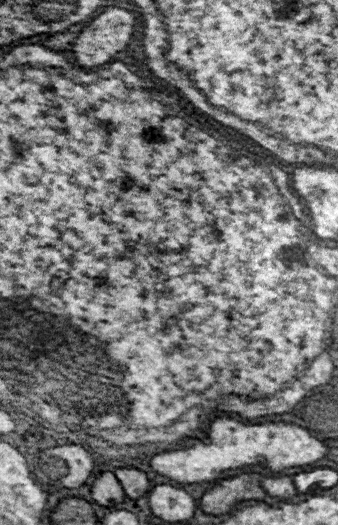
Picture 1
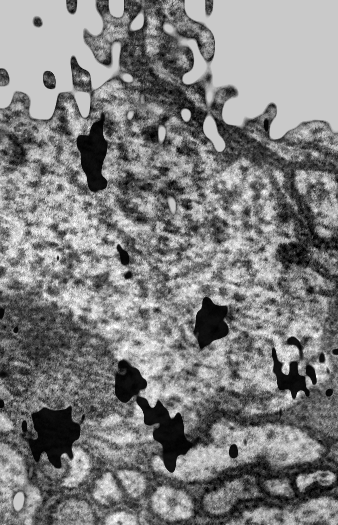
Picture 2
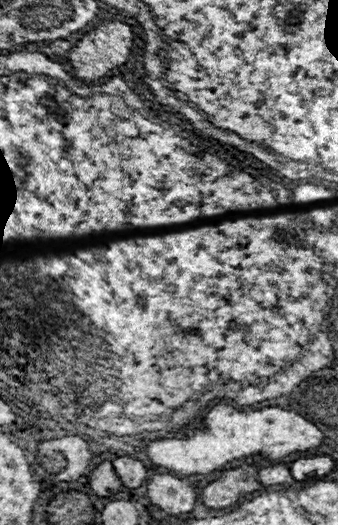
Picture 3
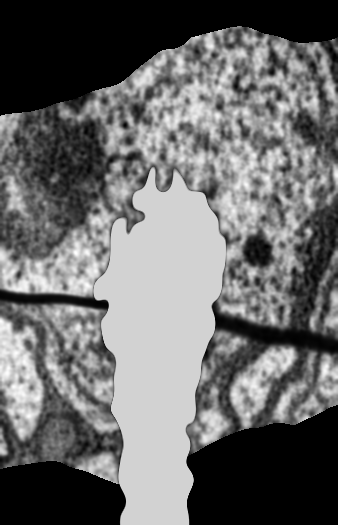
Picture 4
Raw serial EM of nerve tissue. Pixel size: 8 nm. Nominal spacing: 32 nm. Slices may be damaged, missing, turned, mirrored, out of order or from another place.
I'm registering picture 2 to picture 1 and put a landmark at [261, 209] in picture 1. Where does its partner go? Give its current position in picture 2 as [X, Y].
[261, 209]

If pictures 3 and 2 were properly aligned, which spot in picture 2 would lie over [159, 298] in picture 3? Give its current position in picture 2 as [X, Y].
[161, 310]

